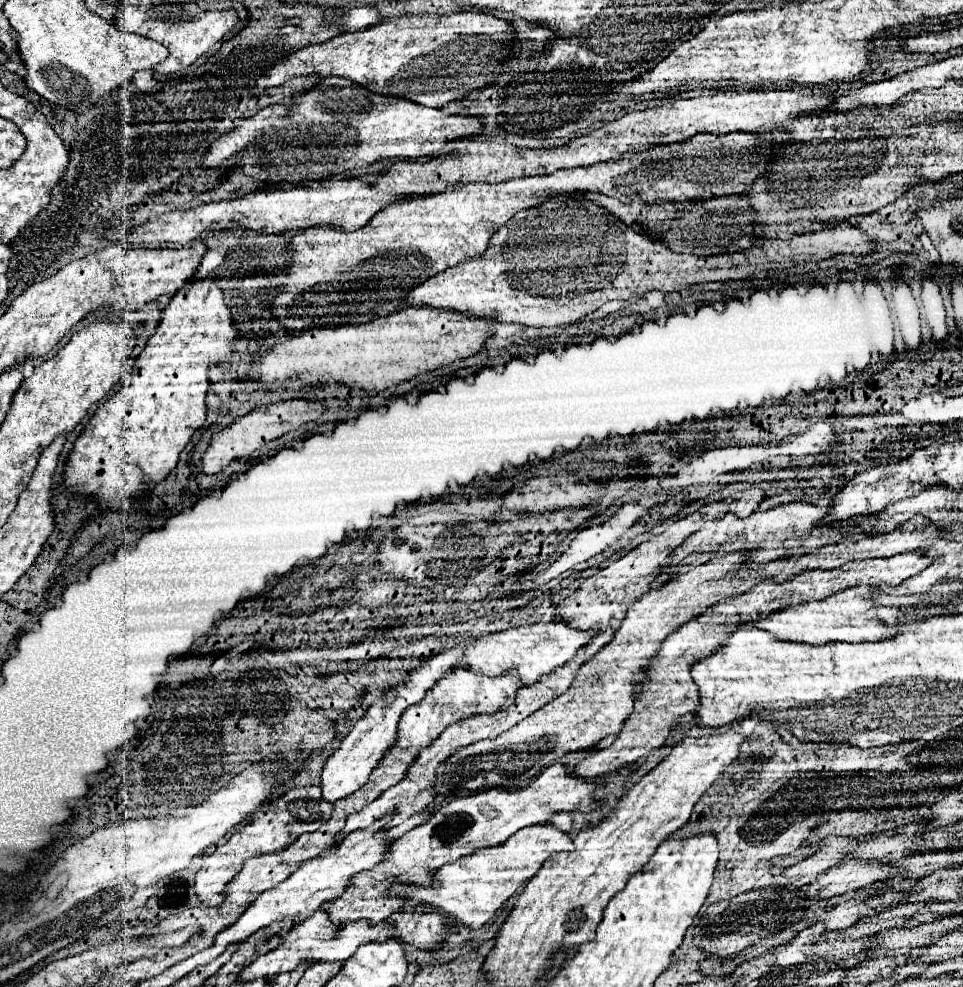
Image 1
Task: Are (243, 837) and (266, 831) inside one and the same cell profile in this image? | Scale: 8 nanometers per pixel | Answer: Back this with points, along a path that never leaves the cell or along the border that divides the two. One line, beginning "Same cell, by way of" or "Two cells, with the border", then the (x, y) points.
Same cell, by way of (266, 837)

